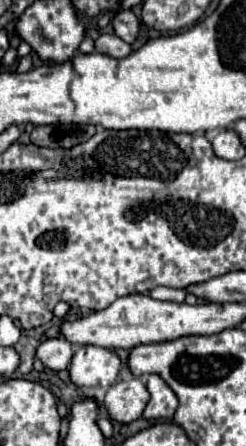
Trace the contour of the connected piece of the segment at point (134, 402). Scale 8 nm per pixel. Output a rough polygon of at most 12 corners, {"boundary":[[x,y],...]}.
{"boundary":[[140,378],[112,384],[104,406],[116,422],[138,420],[150,400]]}

